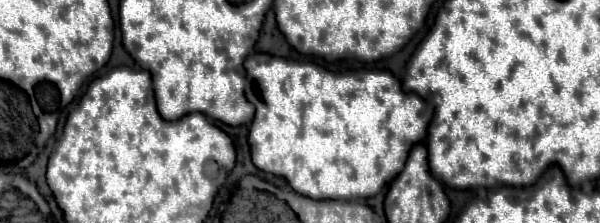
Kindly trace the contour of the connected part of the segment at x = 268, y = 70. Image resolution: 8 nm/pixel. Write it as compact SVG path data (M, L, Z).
M252 52L248 60L244 60L244 70L244 94L256 106L248 130L252 164L262 172L284 176L294 192L312 200L358 200L376 196L384 184L390 184L404 168L410 148L424 140L434 114L432 104L426 104L412 92L406 96L400 82L380 70L336 74L314 62L292 62L260 52Z

